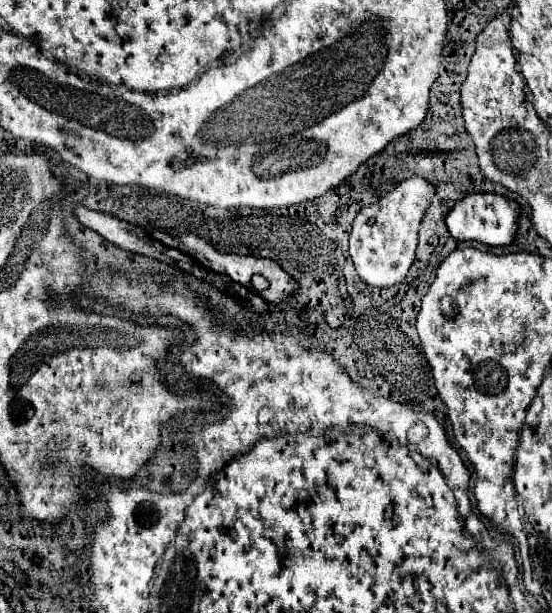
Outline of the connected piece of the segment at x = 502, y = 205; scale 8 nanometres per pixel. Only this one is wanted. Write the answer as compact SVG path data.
M469 194L453 206L445 222L451 236L459 242L477 240L487 246L509 246L517 234L519 214L521 206L515 200L509 200L499 194Z

